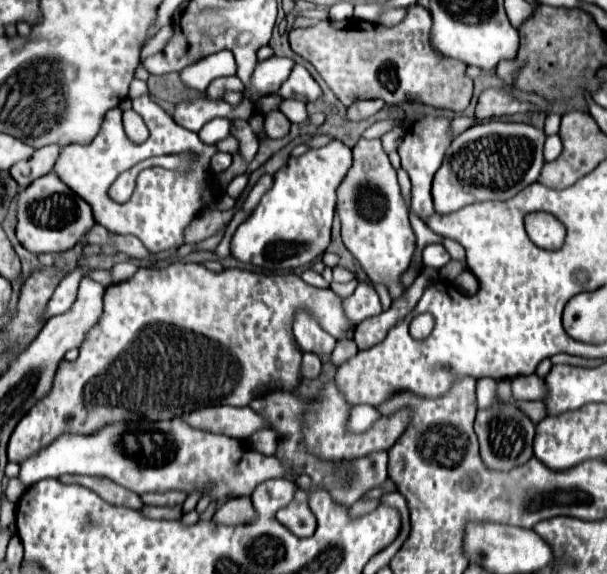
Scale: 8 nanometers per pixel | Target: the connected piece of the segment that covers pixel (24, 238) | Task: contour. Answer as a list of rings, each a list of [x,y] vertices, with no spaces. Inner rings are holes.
[[[56,173],[36,179],[28,189],[18,195],[18,227],[16,235],[24,249],[34,255],[52,253],[58,255],[68,251],[76,243],[84,241],[88,231],[96,225],[92,207],[76,195]]]

